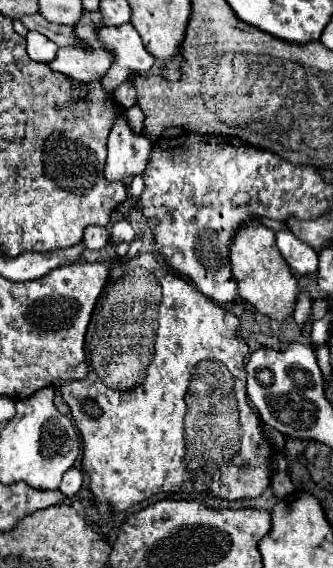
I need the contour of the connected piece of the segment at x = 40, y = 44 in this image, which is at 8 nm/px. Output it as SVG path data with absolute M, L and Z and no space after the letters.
M28 32L26 36L26 50L28 50L28 56L36 62L52 62L56 58L56 50L58 46L46 38L44 34L38 34L38 32Z

